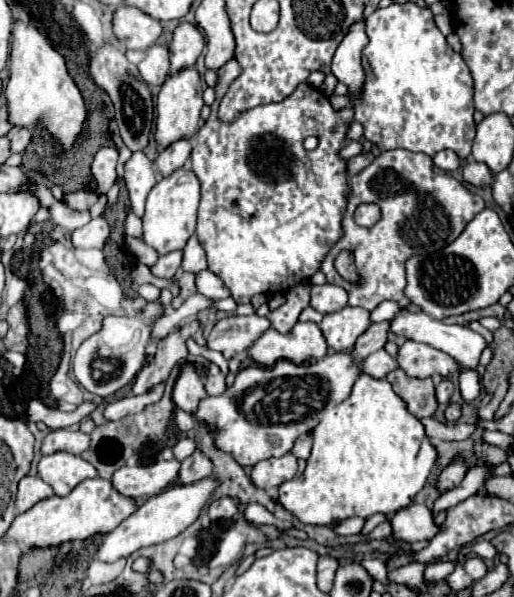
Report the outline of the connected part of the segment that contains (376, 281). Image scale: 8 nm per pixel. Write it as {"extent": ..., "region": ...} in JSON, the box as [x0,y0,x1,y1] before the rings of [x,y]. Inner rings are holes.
{"extent":[322,150,484,310],"region":[[[384,150],[380,152],[380,156],[374,158],[374,162],[364,168],[360,174],[350,178],[350,192],[348,192],[348,208],[344,214],[344,236],[334,244],[334,248],[328,252],[328,256],[322,262],[322,272],[328,278],[328,284],[336,284],[342,286],[348,296],[350,296],[350,304],[352,306],[362,306],[366,310],[374,310],[380,302],[386,300],[394,300],[400,302],[404,298],[404,286],[406,286],[406,274],[404,274],[404,262],[408,258],[412,258],[414,254],[432,254],[436,250],[442,250],[444,246],[452,244],[460,232],[464,230],[464,226],[480,212],[484,210],[484,200],[478,194],[468,192],[458,180],[454,180],[452,176],[438,172],[432,166],[432,158],[428,154],[420,154],[420,152],[408,152],[408,150]],[[360,204],[376,204],[380,206],[382,218],[378,224],[374,224],[372,228],[362,228],[354,222],[354,212]],[[348,250],[354,254],[358,272],[364,280],[364,286],[356,288],[352,284],[348,284],[336,270],[334,270],[334,258],[342,252]]]}

